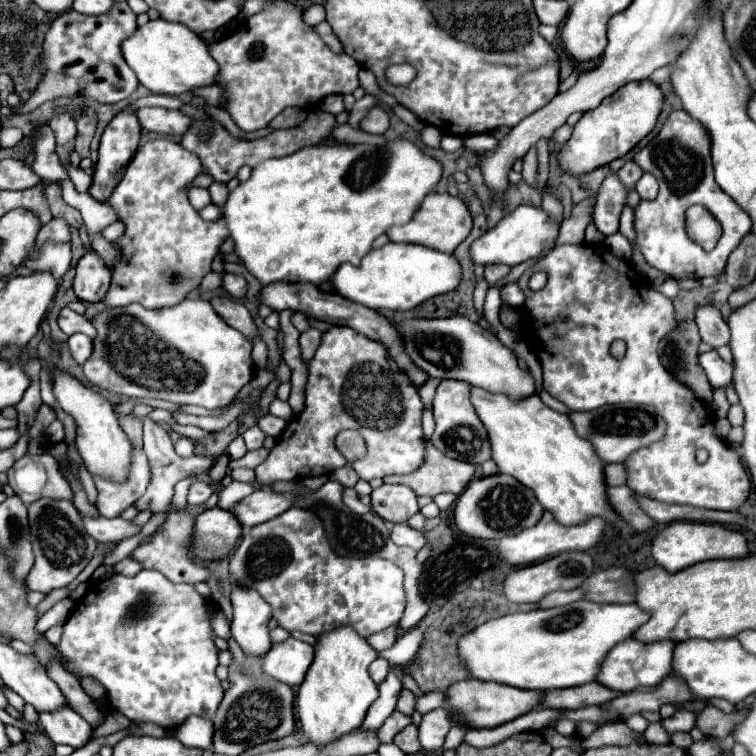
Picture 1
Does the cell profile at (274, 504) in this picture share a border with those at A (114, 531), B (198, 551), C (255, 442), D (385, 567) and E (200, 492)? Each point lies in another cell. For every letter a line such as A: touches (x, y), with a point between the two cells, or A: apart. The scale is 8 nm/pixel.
A: apart
B: touches (237, 519)
C: apart
D: touches (271, 519)
E: apart

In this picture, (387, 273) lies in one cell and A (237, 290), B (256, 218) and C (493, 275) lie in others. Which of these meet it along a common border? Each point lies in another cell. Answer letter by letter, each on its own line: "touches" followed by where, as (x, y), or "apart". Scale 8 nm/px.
A: apart
B: touches (350, 263)
C: apart

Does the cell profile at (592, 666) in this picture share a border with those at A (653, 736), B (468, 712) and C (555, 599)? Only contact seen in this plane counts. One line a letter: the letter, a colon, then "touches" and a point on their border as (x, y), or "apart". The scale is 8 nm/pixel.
A: apart
B: touches (507, 685)
C: touches (560, 605)

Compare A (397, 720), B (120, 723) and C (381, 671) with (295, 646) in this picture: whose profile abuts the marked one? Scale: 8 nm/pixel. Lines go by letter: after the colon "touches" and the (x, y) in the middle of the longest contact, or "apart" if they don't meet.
A: apart
B: apart
C: apart

